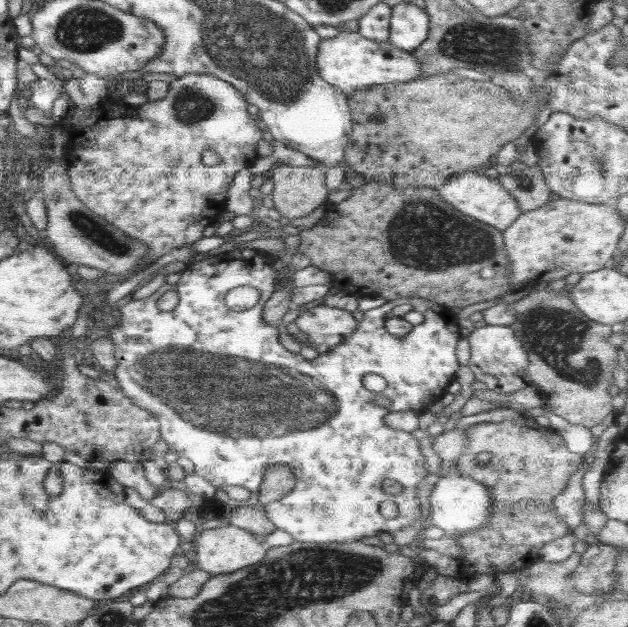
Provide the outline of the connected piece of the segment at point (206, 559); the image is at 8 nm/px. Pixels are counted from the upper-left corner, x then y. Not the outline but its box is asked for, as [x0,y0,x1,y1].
[195,525,267,575]

